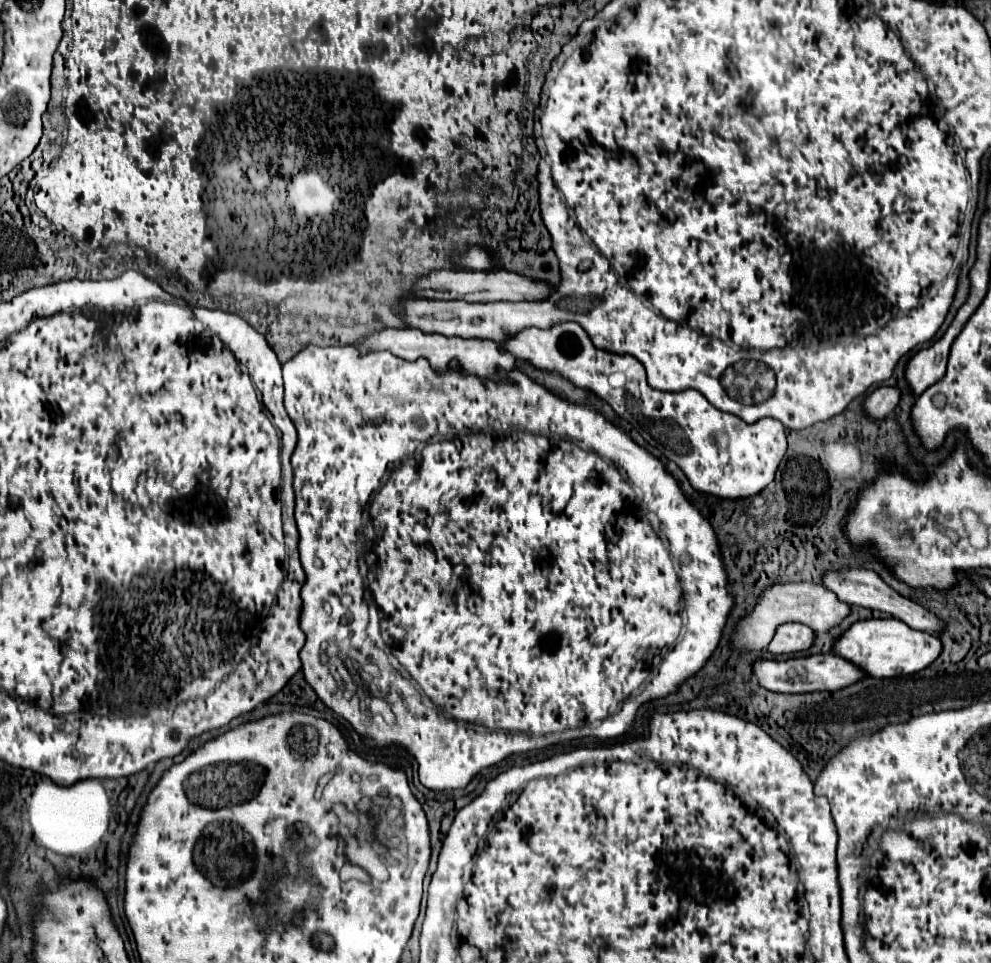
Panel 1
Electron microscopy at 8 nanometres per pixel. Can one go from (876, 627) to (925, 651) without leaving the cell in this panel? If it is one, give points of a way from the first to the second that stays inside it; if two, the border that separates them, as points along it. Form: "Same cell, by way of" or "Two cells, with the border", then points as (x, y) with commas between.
Same cell, by way of (883, 640), (921, 656)

